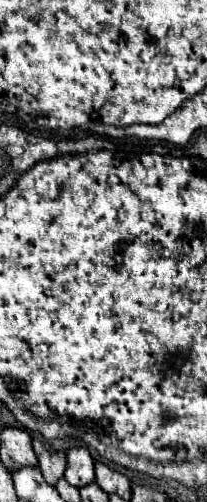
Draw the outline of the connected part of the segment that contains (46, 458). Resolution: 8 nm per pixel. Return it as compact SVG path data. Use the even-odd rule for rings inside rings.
M33 440L35 454L39 458L39 470L45 476L45 482L55 486L59 478L63 478L65 468L67 468L67 458L63 452L49 452L39 440Z

